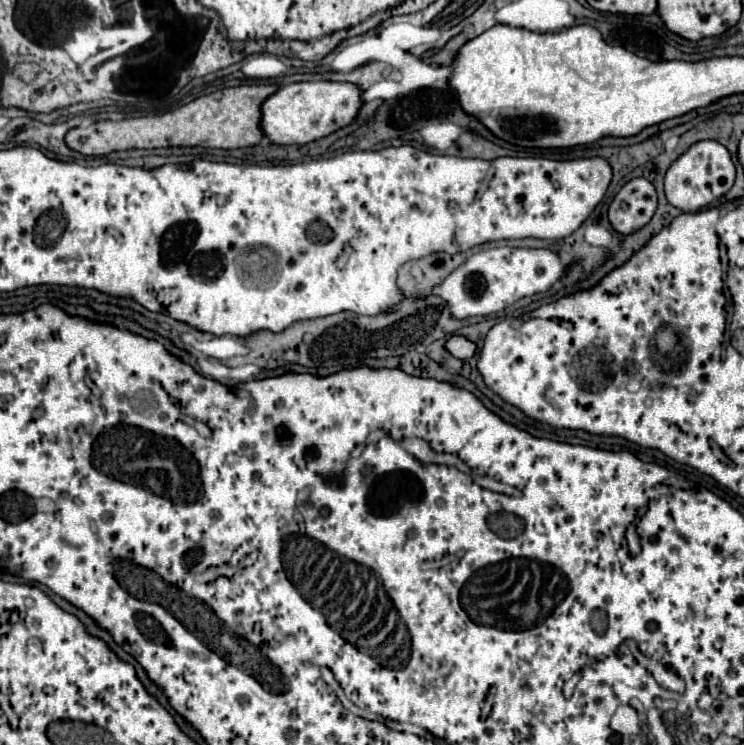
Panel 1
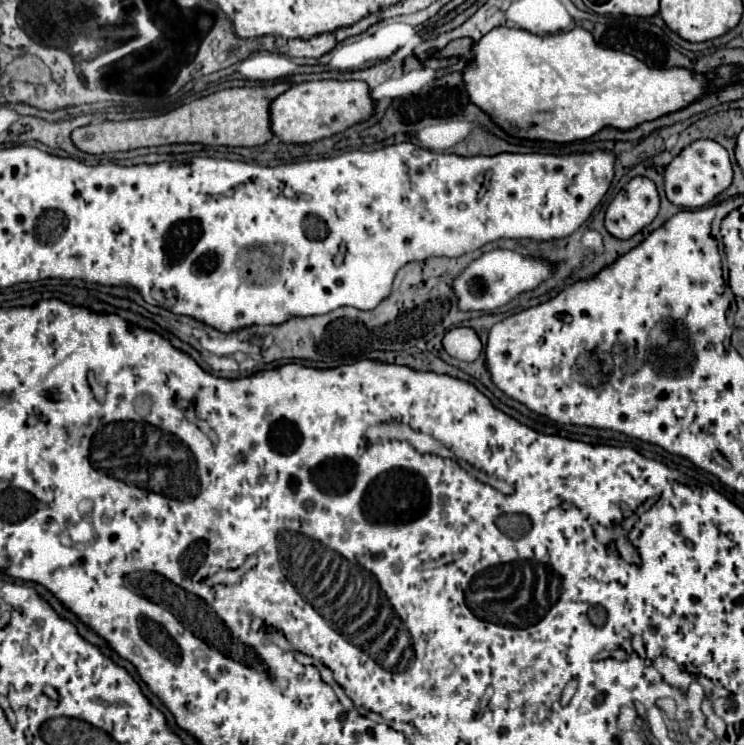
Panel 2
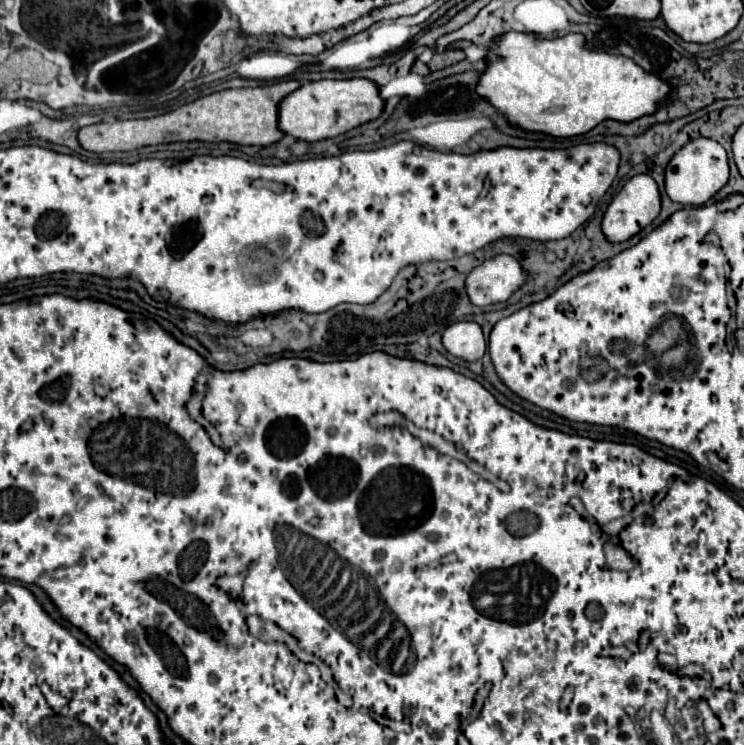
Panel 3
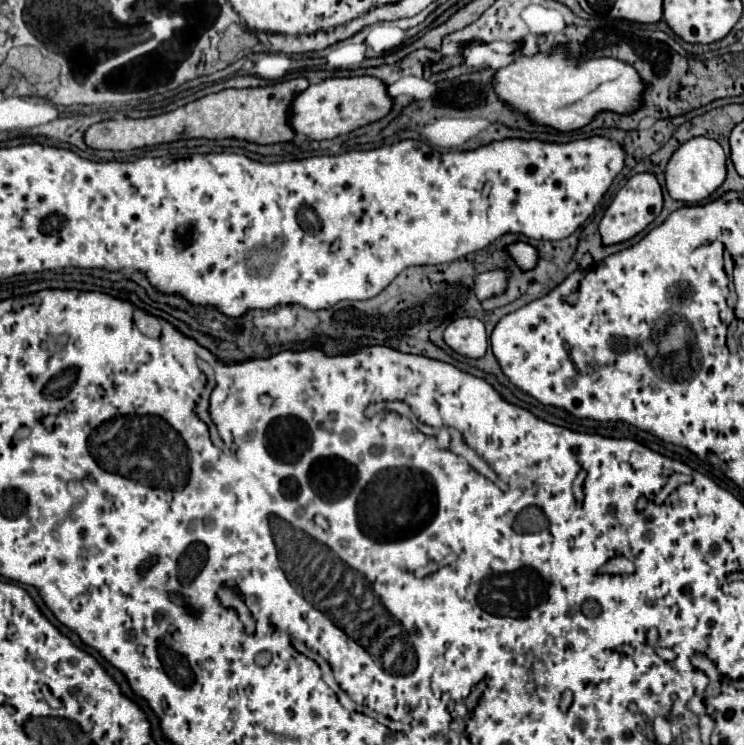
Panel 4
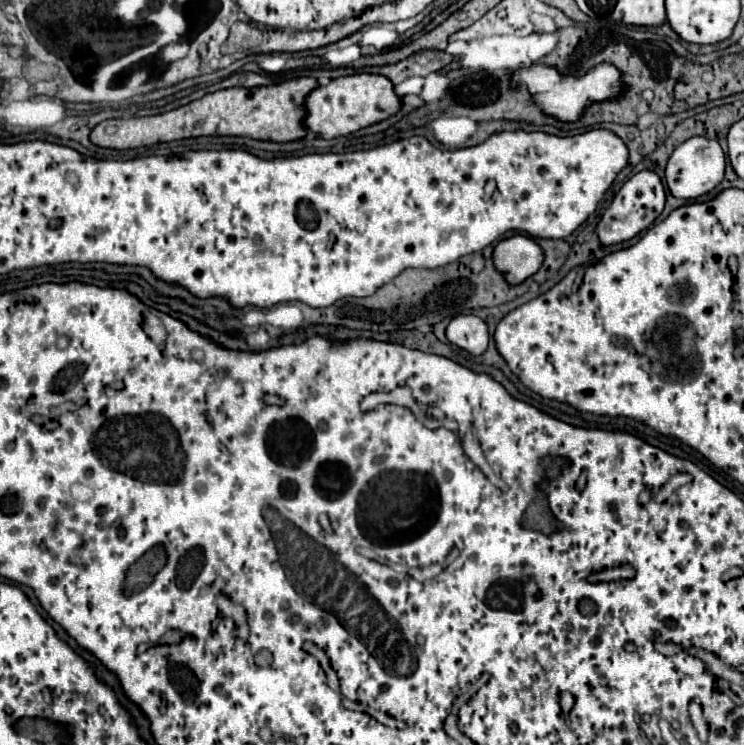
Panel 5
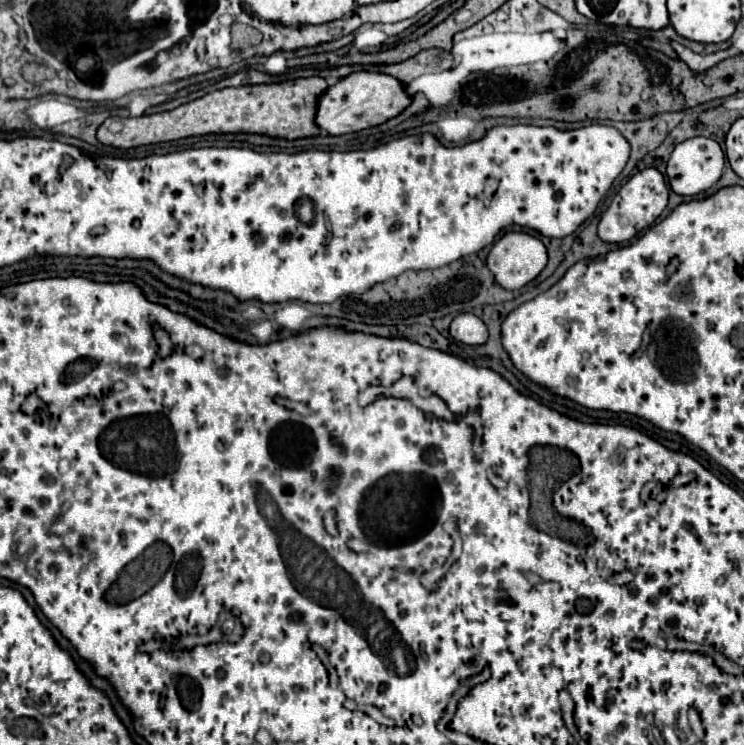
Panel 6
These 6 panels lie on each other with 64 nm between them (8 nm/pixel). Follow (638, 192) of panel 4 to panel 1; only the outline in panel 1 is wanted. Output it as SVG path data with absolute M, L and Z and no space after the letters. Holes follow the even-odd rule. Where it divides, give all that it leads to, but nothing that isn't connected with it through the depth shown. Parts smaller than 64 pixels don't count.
M634 178L626 182L614 196L608 208L610 224L620 234L632 234L650 222L656 204L658 198L654 186L646 178Z

